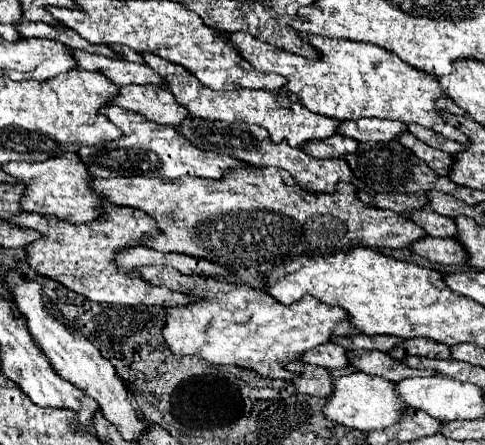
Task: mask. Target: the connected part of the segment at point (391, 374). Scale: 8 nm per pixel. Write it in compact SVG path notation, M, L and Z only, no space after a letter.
M348 352L348 360L350 366L358 372L366 372L372 376L380 376L386 380L404 380L404 378L412 378L412 376L426 376L424 370L414 370L404 366L402 362L390 358L386 352Z

